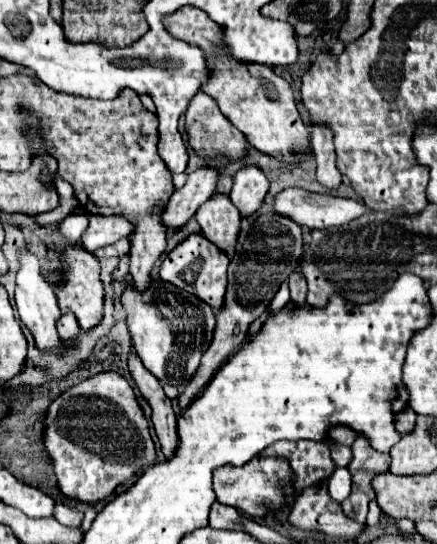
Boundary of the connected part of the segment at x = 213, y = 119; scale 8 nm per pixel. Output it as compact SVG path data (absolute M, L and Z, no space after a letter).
M198 92L190 100L190 104L188 104L188 110L186 110L186 130L188 130L188 144L198 152L198 156L204 162L210 162L210 160L218 158L220 154L224 154L224 156L228 156L232 160L238 160L238 158L244 156L244 152L248 148L246 136L230 124L230 120L220 112L216 100L210 98L204 92Z

